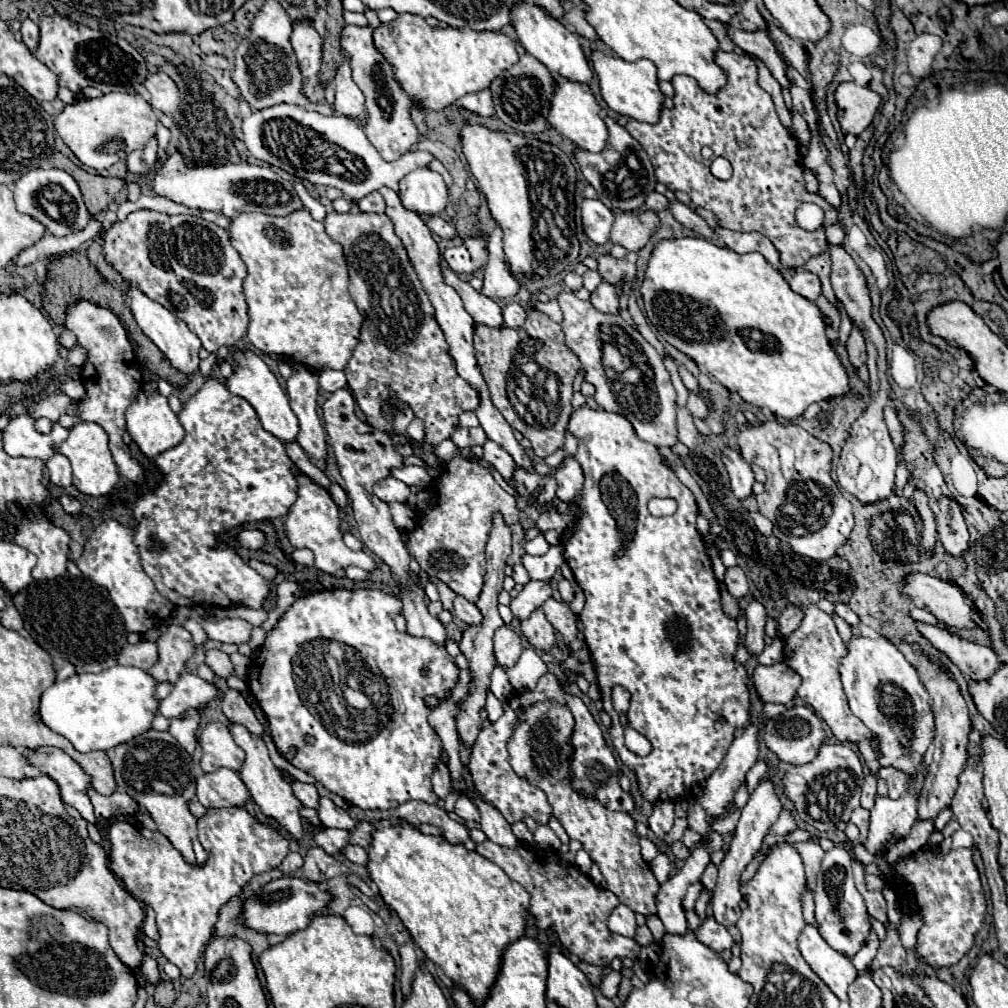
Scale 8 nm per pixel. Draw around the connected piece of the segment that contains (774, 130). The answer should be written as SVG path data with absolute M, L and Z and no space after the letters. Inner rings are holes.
M717 51L717 65L727 73L727 85L717 95L705 93L695 83L695 79L685 77L685 75L677 75L671 81L675 87L675 97L673 97L675 109L663 109L659 123L655 123L655 125L629 119L627 131L633 135L633 139L637 139L641 143L641 147L649 155L653 169L655 169L655 177L659 183L667 185L671 191L685 191L697 207L713 211L719 217L721 227L727 227L731 231L745 231L745 233L747 231L759 231L759 233L763 233L765 237L771 239L771 243L781 253L783 265L801 267L809 257L815 257L829 247L827 237L825 237L825 227L837 221L837 211L821 195L809 193L805 189L803 155L799 151L799 143L781 125L771 95L759 87L757 65L749 57L743 57L737 53L725 53L725 51ZM739 141L743 141L745 147L739 147ZM703 147L713 149L711 159L703 159L703 155L701 155ZM715 157L725 157L731 163L733 177L729 181L719 181L717 177L711 175L709 167L711 167L711 161ZM801 203L815 203L823 209L825 221L823 221L821 229L805 231L797 225L795 211Z

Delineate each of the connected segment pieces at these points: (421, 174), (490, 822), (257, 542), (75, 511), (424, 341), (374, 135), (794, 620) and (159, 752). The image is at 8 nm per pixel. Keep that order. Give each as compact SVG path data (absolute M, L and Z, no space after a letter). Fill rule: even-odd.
M419 167L401 179L403 205L419 215L439 215L447 207L447 185L429 167Z
M465 791L465 795L469 795L471 799L475 799L475 803L479 805L479 811L481 811L479 827L481 827L481 831L487 835L487 839L491 839L491 841L497 843L497 845L511 847L511 849L513 849L515 845L519 845L519 839L513 835L511 825L507 823L507 819L505 819L495 807L491 807L491 805L485 803L483 799L479 799L479 795L473 793L473 791Z
M241 529L237 533L237 541L241 547L247 547L251 551L259 551L265 545L265 535L259 529Z
M63 495L59 501L61 501L61 505L63 505L63 509L65 509L67 513L71 513L71 515L79 515L79 511L81 511L81 503L79 503L79 499L69 497L69 495Z
M329 211L325 217L325 231L333 241L337 241L343 247L343 253L349 265L349 277L351 277L349 291L365 319L361 325L359 345L355 347L355 353L347 363L347 369L343 371L347 375L347 383L357 405L367 417L367 423L379 431L393 433L395 429L391 425L391 417L385 415L383 407L389 403L405 403L413 409L415 417L423 421L425 443L435 445L435 443L441 443L443 439L449 439L451 433L457 429L459 415L465 411L475 411L479 407L479 393L475 393L475 389L471 389L471 385L467 385L467 381L459 377L455 369L455 361L447 349L445 335L439 323L435 321L433 305L409 263L403 243L393 231L391 219L387 215L363 213L363 211L345 213L345 215L337 211Z
M347 25L341 31L341 49L349 55L353 81L365 95L365 107L367 107L365 133L385 161L395 161L419 141L419 131L411 119L411 99L407 97L407 93L403 93L401 85L395 81L391 63L375 49L371 35L373 35L371 27Z
M789 603L783 611L781 611L781 617L777 619L779 623L779 633L783 637L789 637L801 623L803 619L803 607L797 605L797 603Z
M151 729L123 745L117 745L111 763L115 767L117 785L149 811L157 823L157 829L171 841L175 849L179 849L185 861L197 867L205 865L207 851L197 837L197 819L187 809L187 801L195 797L195 763L191 755L175 741L175 737L171 737L171 733Z

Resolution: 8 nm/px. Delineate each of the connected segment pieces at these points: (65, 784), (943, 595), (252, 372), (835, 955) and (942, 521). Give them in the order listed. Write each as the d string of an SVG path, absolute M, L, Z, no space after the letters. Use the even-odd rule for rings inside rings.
M41 747L37 751L27 751L27 759L35 767L39 767L45 775L57 781L61 789L61 797L67 805L77 809L85 821L97 823L93 815L93 805L87 797L87 787L91 787L91 777L83 773L81 765L77 765L61 749L53 749L53 747Z
M915 573L907 579L905 591L913 597L915 607L933 613L949 627L959 627L959 629L977 627L977 623L973 621L975 607L967 605L963 591L955 583Z
M239 351L235 355L237 361L237 369L233 373L231 379L227 379L227 387L233 395L239 395L243 399L247 399L253 409L259 415L259 421L263 425L263 429L267 433L271 433L275 439L283 441L283 443L291 443L297 441L297 433L299 433L299 421L295 417L295 413L289 407L289 399L287 393L281 389L279 381L275 379L275 375L269 371L269 367L263 363L263 359L259 359L255 353L251 351Z
M813 925L803 929L799 937L799 951L809 967L839 997L839 1001L847 1001L847 987L857 977L857 969L851 957L843 957L843 953L831 949L831 945L827 945L819 929Z
M949 499L947 505L939 505L935 509L935 525L937 525L937 541L943 549L953 557L963 557L969 549L969 531L963 517L963 507Z

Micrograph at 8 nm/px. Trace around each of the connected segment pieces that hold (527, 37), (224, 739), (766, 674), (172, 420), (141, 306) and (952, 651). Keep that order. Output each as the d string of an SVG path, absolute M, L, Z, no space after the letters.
M519 3L511 11L511 23L513 23L517 39L521 41L525 51L531 53L535 59L539 59L551 73L557 73L557 75L561 75L569 81L579 81L579 83L585 83L585 85L591 83L593 71L589 67L587 57L583 55L581 43L579 43L577 35L573 35L571 31L567 31L563 27L561 21L551 19L551 15L537 5Z
M207 723L203 729L199 743L203 747L201 757L201 769L205 773L211 773L215 769L227 767L233 771L239 771L245 761L243 749L233 741L231 731L223 723Z
M783 661L769 667L757 665L753 671L753 683L765 703L783 703L789 705L801 685L801 677Z
M141 387L135 403L127 409L127 431L149 459L179 445L183 441L183 435L185 435L177 415L171 411L171 407L167 403L167 397L163 397L159 391L149 391L145 387Z
M127 285L127 299L131 301L131 311L135 315L137 325L141 327L141 331L165 353L165 357L171 361L171 365L175 369L179 369L185 375L191 375L199 369L199 349L201 349L201 341L195 333L189 331L189 327L175 317L175 313L171 313L169 309L165 309L163 305L159 305L157 301L151 301L141 289L137 289L135 285Z
M917 623L917 629L923 633L925 639L939 651L943 651L967 677L973 681L987 681L995 669L999 669L1001 661L991 647L983 647L971 643L961 637L953 637L945 629Z

